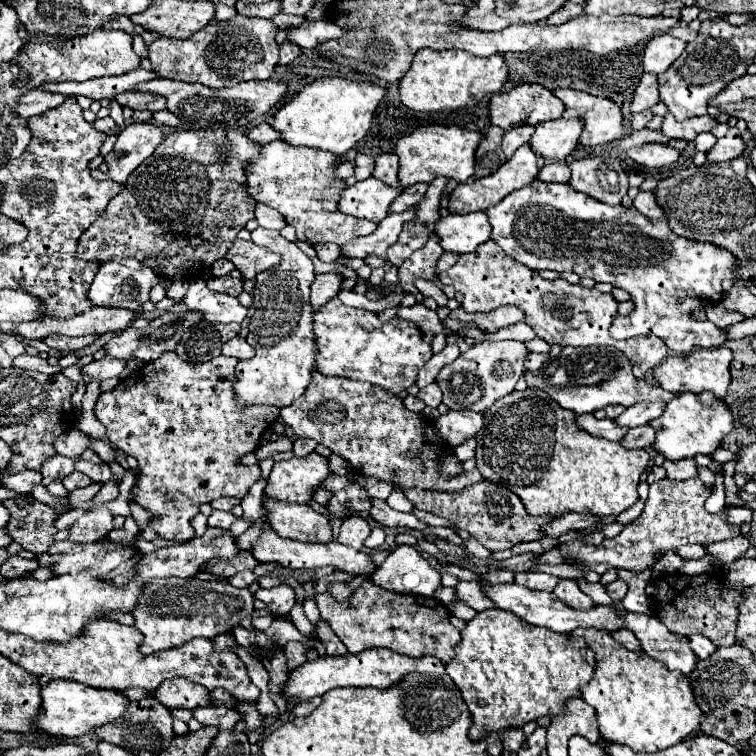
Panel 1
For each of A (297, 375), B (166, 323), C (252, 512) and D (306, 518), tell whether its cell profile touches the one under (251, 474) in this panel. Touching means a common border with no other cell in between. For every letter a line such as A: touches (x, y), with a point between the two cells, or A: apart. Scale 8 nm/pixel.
A: touches (251, 404)
B: touches (159, 356)
C: touches (251, 486)
D: apart

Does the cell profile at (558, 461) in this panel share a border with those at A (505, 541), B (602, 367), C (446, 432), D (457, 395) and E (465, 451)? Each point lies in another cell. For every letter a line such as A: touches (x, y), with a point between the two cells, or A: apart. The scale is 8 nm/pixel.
A: touches (519, 498)
B: touches (553, 399)
C: touches (482, 425)
D: touches (498, 398)
E: touches (475, 446)

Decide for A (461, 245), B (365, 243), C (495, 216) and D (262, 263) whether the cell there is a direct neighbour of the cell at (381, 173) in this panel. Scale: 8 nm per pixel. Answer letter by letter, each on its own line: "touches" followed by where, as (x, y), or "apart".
A: apart
B: apart
C: apart
D: apart

